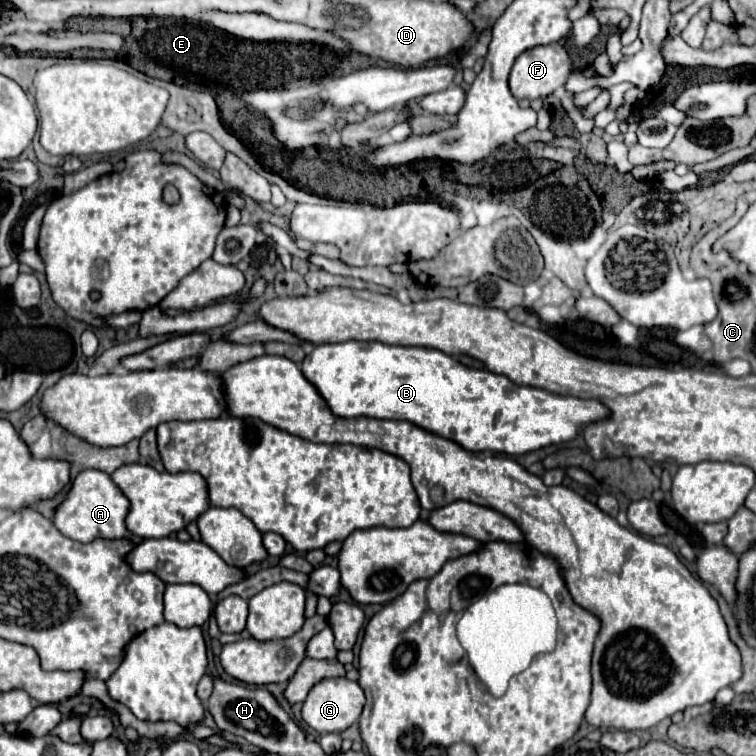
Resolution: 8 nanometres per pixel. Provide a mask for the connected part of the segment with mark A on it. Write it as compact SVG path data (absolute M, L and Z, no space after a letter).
M85 469L77 475L73 481L67 499L57 507L53 523L55 527L69 539L79 543L91 543L97 537L103 539L129 539L137 543L137 537L129 533L125 525L125 517L129 513L131 505L129 499L123 495L123 491L113 483L109 475L97 469Z

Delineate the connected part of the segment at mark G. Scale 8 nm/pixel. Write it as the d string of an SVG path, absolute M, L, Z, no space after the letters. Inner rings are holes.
M335 677L335 679L323 679L319 681L307 695L301 715L307 721L309 727L313 727L315 731L323 733L341 733L347 727L351 727L353 723L357 723L361 711L365 705L365 695L359 687L357 681L349 681L347 677Z

